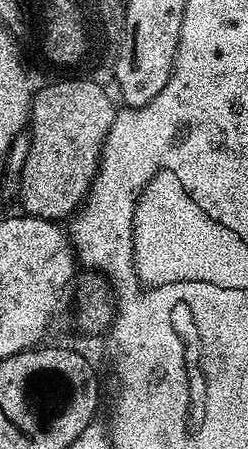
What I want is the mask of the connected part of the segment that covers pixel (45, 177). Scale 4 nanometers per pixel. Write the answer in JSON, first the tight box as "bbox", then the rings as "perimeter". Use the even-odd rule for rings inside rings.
{"bbox":[19,82,114,223],"perimeter":[[[85,82],[51,84],[41,86],[38,91],[31,100],[31,115],[27,123],[29,151],[19,175],[21,206],[30,218],[60,223],[61,218],[76,215],[93,189],[93,180],[101,164],[101,150],[111,132],[110,105],[114,99],[106,98],[97,86],[85,85]]]}

